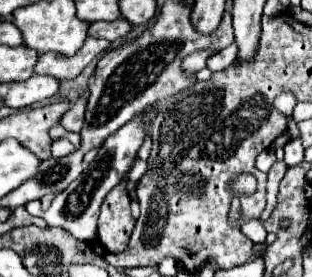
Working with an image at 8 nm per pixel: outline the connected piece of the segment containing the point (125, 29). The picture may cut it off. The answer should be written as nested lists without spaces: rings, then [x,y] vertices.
[[[124,18],[114,20],[114,22],[94,22],[90,24],[90,36],[94,38],[104,38],[104,40],[120,40],[132,30],[132,24],[126,22]]]

